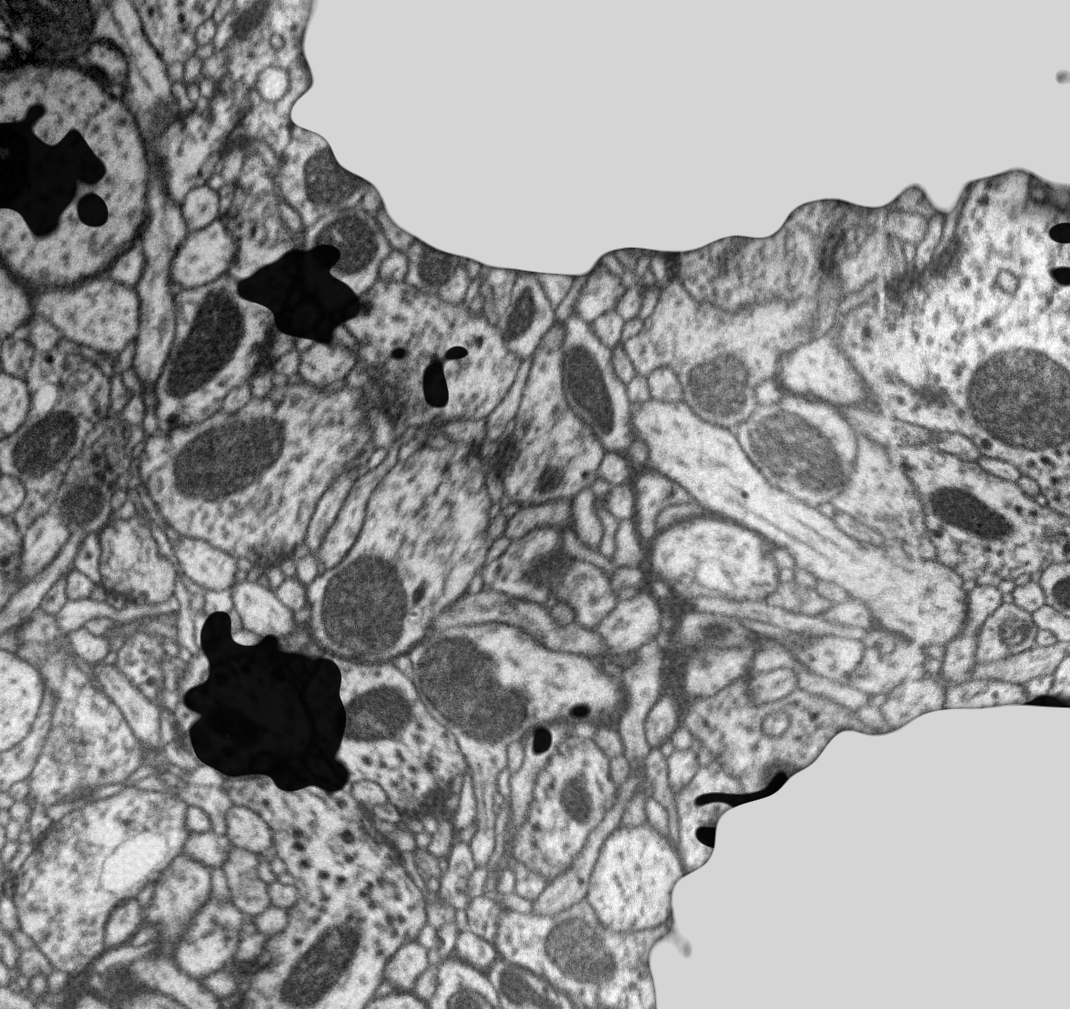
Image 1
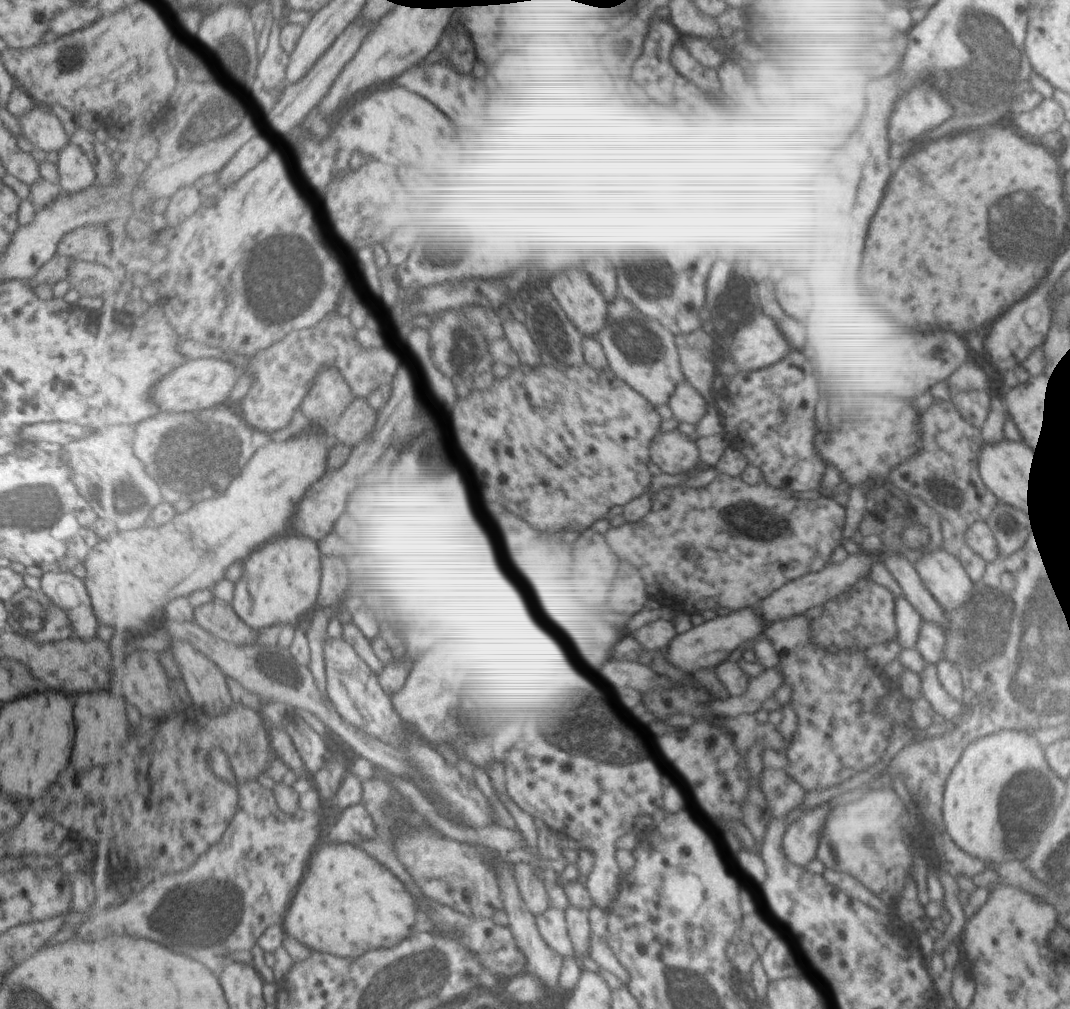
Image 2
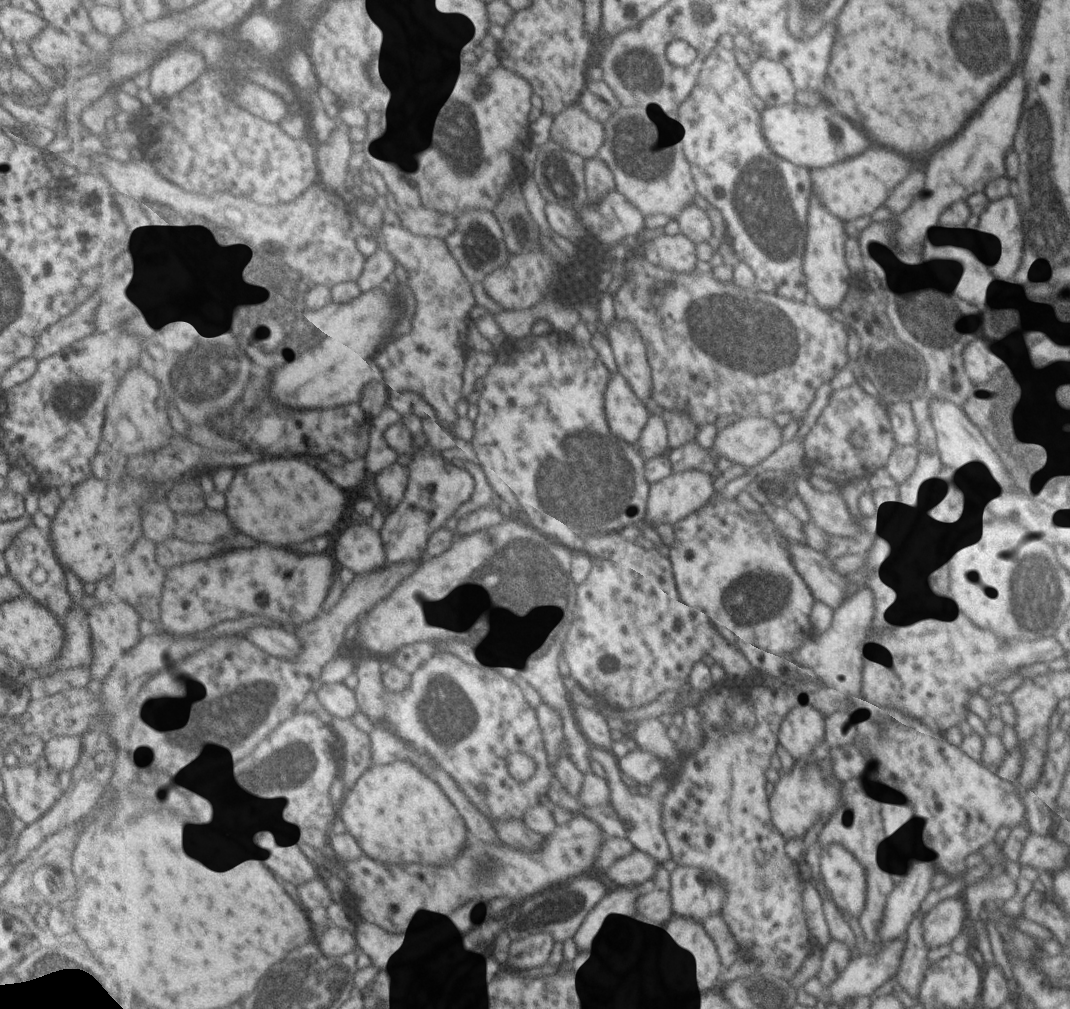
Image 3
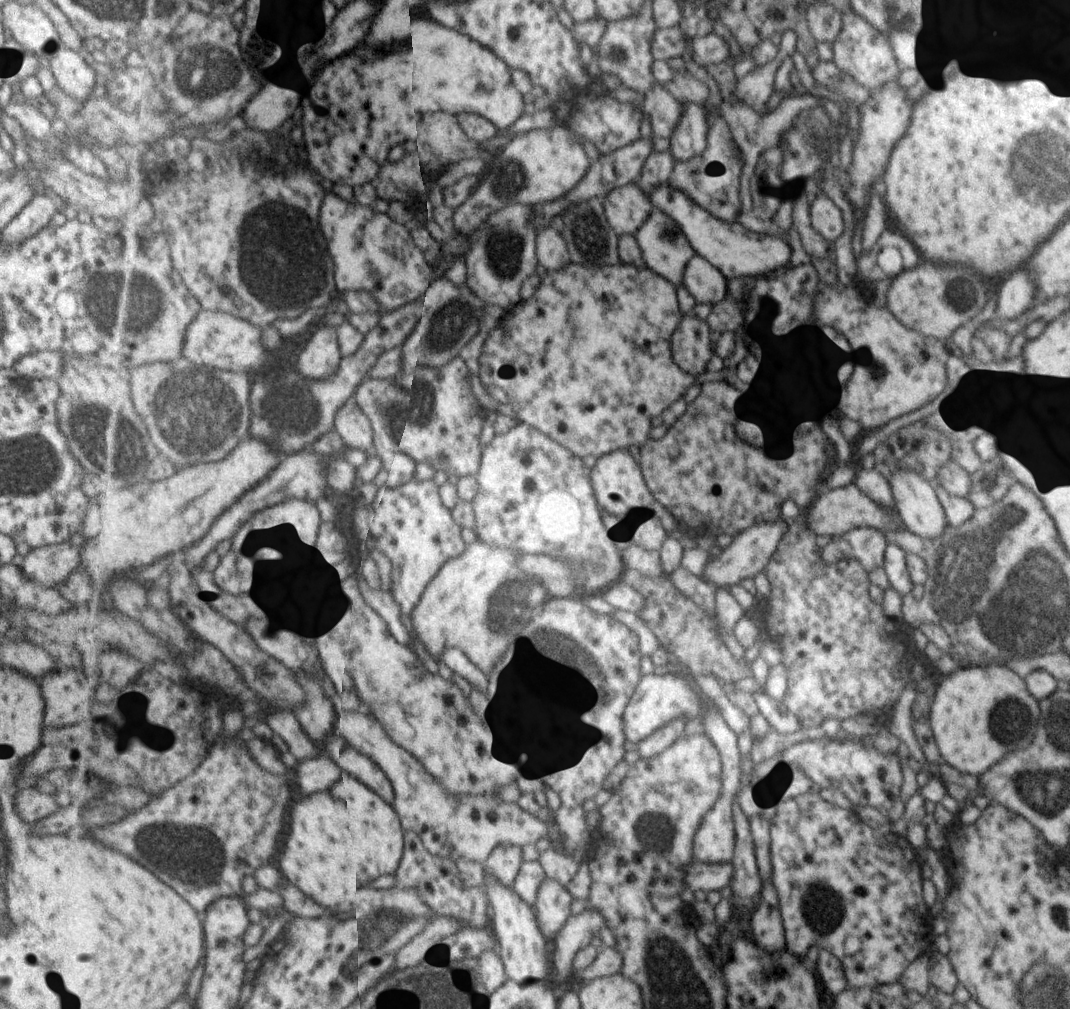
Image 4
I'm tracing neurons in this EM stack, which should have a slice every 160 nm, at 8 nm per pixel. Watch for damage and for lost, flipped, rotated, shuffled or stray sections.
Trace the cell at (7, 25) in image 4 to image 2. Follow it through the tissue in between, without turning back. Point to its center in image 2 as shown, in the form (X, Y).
(42, 130)

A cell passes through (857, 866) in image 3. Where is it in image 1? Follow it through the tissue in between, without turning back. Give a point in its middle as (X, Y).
(208, 944)

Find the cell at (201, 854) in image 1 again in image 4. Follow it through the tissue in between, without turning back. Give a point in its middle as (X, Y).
(705, 877)

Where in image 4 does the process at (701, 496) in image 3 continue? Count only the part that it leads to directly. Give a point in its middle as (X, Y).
(750, 553)

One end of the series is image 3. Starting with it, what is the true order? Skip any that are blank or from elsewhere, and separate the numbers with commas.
3, 1, 2, 4

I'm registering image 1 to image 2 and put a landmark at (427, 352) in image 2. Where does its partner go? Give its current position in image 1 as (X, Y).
(561, 295)

